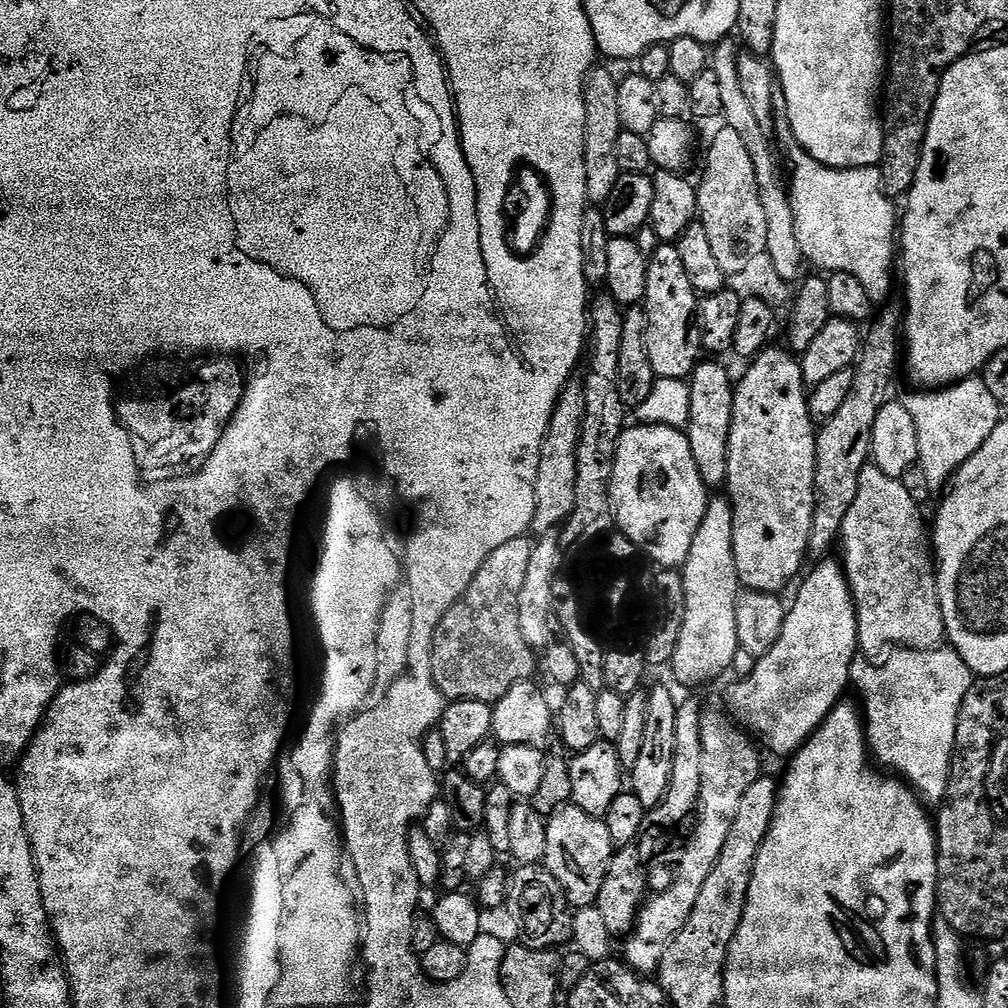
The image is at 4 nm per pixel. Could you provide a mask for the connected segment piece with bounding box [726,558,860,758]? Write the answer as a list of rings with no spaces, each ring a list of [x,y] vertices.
[[[824,558],[819,561],[820,564],[808,577],[803,577],[804,585],[796,592],[796,597],[793,598],[792,604],[787,605],[784,613],[784,625],[782,626],[782,634],[778,638],[778,642],[774,642],[774,646],[766,655],[759,657],[756,661],[756,669],[749,674],[749,676],[737,679],[737,684],[732,684],[728,688],[728,708],[726,712],[729,717],[734,718],[735,723],[739,727],[747,730],[765,749],[769,748],[776,756],[784,756],[783,758],[791,757],[803,745],[806,744],[812,735],[820,729],[820,724],[828,717],[830,710],[835,704],[841,703],[844,692],[844,686],[848,686],[854,661],[858,656],[858,649],[860,646],[860,639],[858,638],[858,618],[856,617],[856,603],[852,601],[852,591],[848,585],[848,577],[844,575],[844,570],[839,559]]]

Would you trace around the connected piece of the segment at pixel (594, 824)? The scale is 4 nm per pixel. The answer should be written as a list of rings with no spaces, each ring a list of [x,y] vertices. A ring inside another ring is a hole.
[[[571,804],[549,817],[546,830],[545,869],[554,874],[571,906],[578,910],[593,907],[616,853],[604,820]]]

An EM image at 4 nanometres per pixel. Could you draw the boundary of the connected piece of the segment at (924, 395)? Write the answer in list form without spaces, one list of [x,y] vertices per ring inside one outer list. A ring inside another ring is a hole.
[[[969,378],[953,383],[943,390],[916,390],[913,396],[903,397],[910,410],[914,426],[920,435],[918,467],[926,472],[933,486],[947,485],[957,470],[984,445],[986,438],[1002,419],[1002,405],[986,390],[983,379]]]

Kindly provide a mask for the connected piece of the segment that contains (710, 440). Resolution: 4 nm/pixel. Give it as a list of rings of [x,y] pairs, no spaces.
[[[708,358],[696,365],[692,371],[688,389],[690,390],[690,418],[686,435],[694,462],[698,462],[698,474],[702,474],[709,489],[723,485],[728,478],[728,443],[730,442],[730,422],[734,410],[734,380],[715,359]]]

